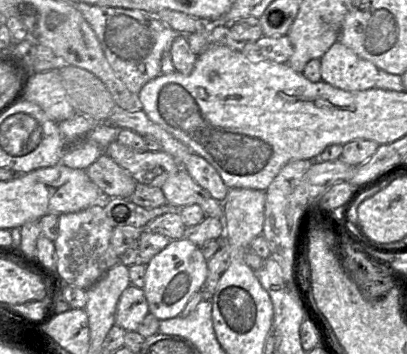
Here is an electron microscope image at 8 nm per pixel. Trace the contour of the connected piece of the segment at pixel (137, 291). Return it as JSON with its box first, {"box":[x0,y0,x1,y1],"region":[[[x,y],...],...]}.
{"box":[115,284,149,331],"region":[[[130,284],[118,300],[115,324],[125,331],[136,331],[148,313],[149,306],[143,290]]]}

